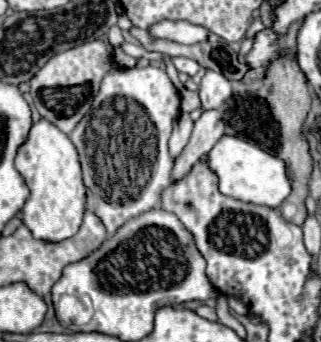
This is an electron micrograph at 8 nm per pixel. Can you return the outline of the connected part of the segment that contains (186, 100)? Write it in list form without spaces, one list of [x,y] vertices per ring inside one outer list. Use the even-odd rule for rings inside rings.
[[[184,90],[180,96],[182,96],[182,110],[196,110],[196,108],[200,108],[198,92],[190,92],[190,90]]]

